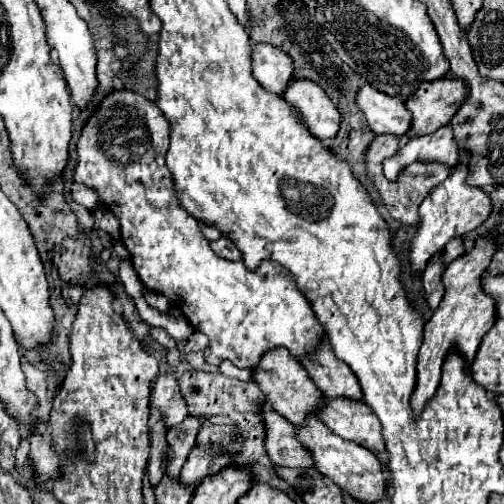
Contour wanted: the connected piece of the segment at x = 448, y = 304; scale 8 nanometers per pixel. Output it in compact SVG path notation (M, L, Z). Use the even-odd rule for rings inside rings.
M478 239L474 249L470 253L464 253L456 261L452 261L442 275L444 297L438 309L434 311L432 319L424 325L424 341L418 353L416 387L410 399L414 417L420 417L426 403L436 395L438 385L440 385L440 369L446 361L446 355L452 351L458 351L466 359L466 363L472 363L478 351L478 345L482 341L482 335L488 333L494 323L494 303L480 289L480 279L482 279L484 269L490 263L492 253L494 253L494 243L488 239Z

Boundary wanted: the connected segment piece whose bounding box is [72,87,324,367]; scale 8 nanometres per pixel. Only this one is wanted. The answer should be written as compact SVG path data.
M128 87L112 89L98 103L92 117L84 123L76 143L78 163L72 179L92 187L98 193L102 207L120 221L120 239L130 251L132 267L142 285L148 291L168 297L168 301L184 313L188 323L210 339L206 349L206 363L210 365L220 365L222 359L230 359L236 367L254 367L260 355L272 347L286 347L294 357L312 351L324 335L324 327L316 319L308 299L300 293L296 283L288 279L288 271L268 259L260 263L258 269L250 271L244 263L232 263L218 257L210 249L210 241L202 235L200 223L192 219L180 203L176 203L176 195L172 195L172 175L164 159L166 151L168 121L160 115L160 111L156 111L152 101Z

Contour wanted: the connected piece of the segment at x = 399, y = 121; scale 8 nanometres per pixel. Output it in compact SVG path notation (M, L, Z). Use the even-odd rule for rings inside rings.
M368 83L358 87L356 105L366 115L368 127L376 135L392 133L392 135L402 137L410 127L410 115L406 111L402 99L384 95L382 91L376 91Z

